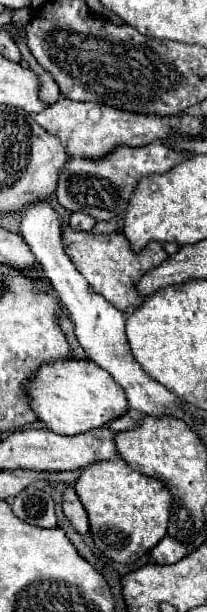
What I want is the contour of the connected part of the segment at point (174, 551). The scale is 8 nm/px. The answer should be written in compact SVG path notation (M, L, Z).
M164 536L148 554L156 564L174 564L186 556L186 548L182 544L176 544L176 540L170 536Z

